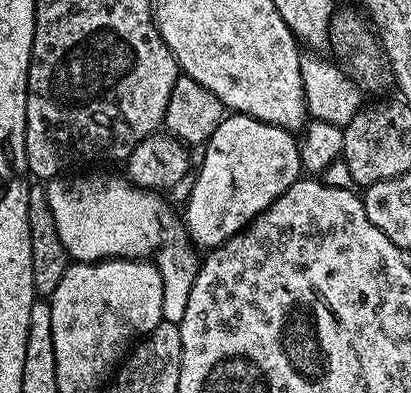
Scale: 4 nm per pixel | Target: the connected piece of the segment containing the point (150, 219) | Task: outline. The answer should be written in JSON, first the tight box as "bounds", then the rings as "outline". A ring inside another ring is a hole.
{"bounds":[46,175,198,324],"outline":[[[72,175],[67,177],[57,177],[47,180],[46,190],[48,192],[48,200],[50,201],[50,213],[54,213],[54,225],[58,225],[58,237],[62,237],[62,245],[66,249],[69,260],[77,263],[98,263],[102,259],[142,259],[145,261],[151,260],[154,257],[154,262],[157,269],[162,273],[162,313],[164,314],[163,322],[179,324],[182,317],[186,313],[186,301],[190,301],[190,289],[196,280],[198,270],[198,254],[197,248],[194,246],[188,228],[184,226],[184,220],[179,214],[172,212],[172,207],[163,199],[161,192],[156,189],[149,189],[139,186],[132,182],[131,179],[120,175]]]}

